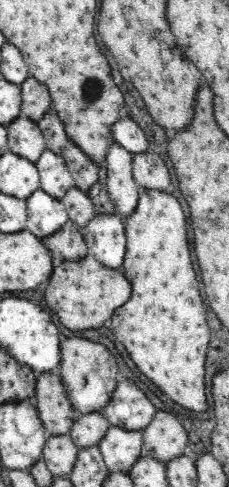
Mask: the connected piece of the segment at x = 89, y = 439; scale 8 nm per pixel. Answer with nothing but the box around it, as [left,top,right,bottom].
[69,411,110,448]

